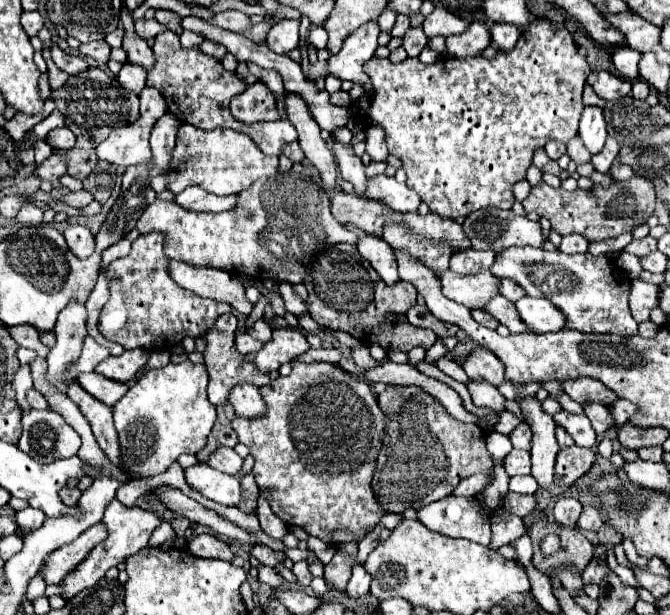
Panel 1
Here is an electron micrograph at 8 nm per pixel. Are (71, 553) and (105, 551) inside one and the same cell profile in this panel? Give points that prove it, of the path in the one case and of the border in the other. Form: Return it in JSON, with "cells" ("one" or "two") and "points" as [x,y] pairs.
{"cells":"two","points":[[60,585],[64,576],[67,576],[68,572],[76,568],[100,542],[103,542],[108,537],[107,526],[102,521]]}

